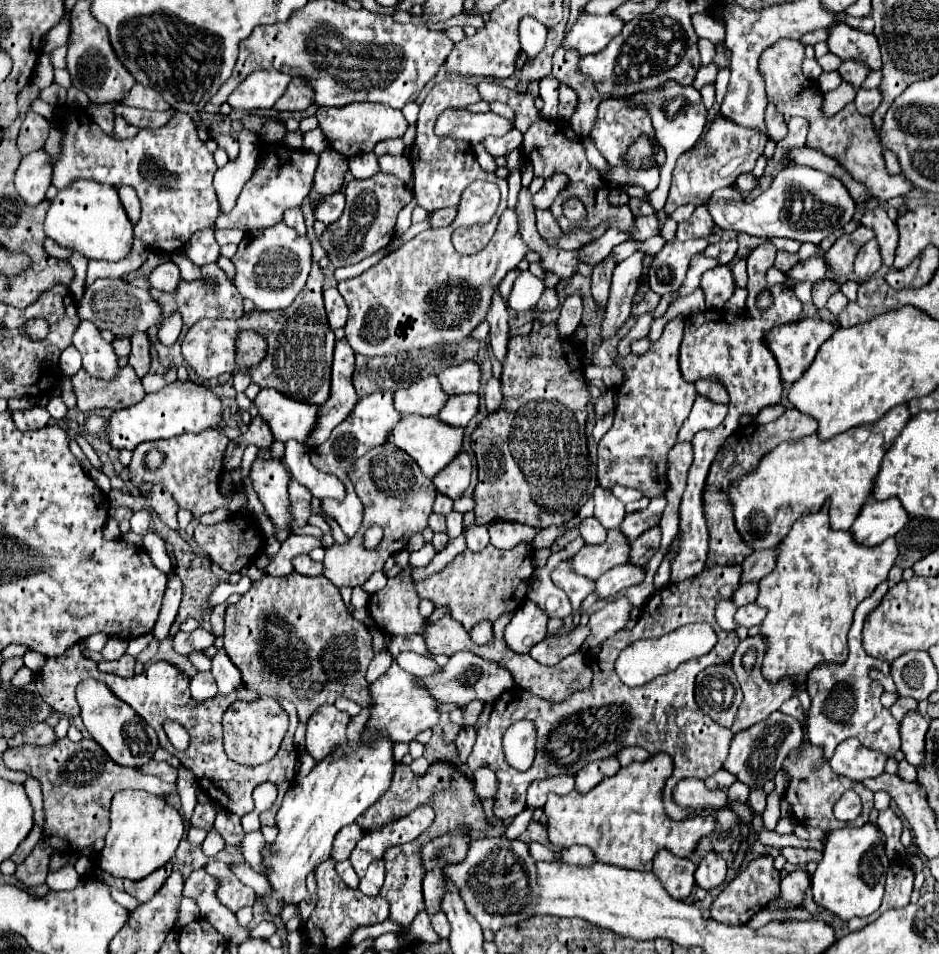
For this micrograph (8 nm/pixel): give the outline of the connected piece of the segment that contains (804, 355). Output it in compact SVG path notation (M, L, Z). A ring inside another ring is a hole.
M803 317L797 323L789 323L789 325L777 327L775 331L767 333L767 345L779 363L783 383L791 385L807 371L807 367L815 359L819 347L825 343L825 339L829 339L833 335L835 329L837 329L835 325L831 325L829 321L823 321L821 317Z

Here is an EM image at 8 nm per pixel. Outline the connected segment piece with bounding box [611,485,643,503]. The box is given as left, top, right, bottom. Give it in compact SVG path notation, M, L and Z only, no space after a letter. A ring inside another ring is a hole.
M617 485L617 487L613 487L611 489L623 503L631 503L631 501L635 501L635 499L641 499L643 497L643 493L641 491L637 491L637 489L629 489L629 487L621 487L621 485Z

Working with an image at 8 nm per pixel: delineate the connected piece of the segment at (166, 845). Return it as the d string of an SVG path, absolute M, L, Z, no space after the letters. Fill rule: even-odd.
M119 791L111 803L111 829L105 837L105 847L99 857L99 867L115 877L143 879L173 859L175 849L183 839L183 833L185 833L183 819L179 811L167 803L167 799L159 799L159 795L147 795L147 791Z

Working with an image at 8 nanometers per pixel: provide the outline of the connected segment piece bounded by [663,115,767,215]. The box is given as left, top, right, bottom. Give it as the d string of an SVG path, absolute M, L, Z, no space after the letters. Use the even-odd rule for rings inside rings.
M723 115L715 117L711 121L709 129L703 133L703 139L699 143L695 143L695 147L691 147L691 151L685 151L677 159L664 211L670 215L679 205L687 205L687 203L703 205L715 189L733 185L741 173L753 171L755 161L759 157L759 149L763 153L765 143L767 143L767 135L763 135L761 131L739 127L737 123L723 119ZM691 163L697 163L697 165L691 169Z

